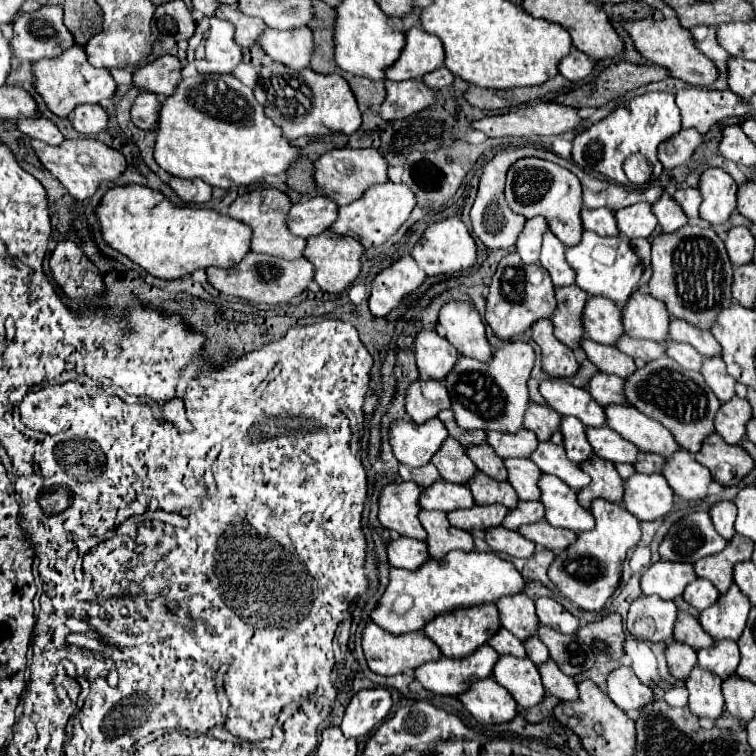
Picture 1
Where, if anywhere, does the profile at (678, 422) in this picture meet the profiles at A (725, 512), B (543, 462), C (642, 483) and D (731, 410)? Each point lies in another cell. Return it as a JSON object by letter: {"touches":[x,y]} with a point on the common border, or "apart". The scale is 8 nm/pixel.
{"A":"apart","B":"apart","C":"apart","D":{"touches":[714,415]}}

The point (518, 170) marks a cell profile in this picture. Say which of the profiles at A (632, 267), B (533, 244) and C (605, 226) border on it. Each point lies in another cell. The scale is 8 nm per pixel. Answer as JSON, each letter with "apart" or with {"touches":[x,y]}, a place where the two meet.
{"A":{"touches":[577,242]},"B":{"touches":[541,217]},"C":{"touches":[580,218]}}

